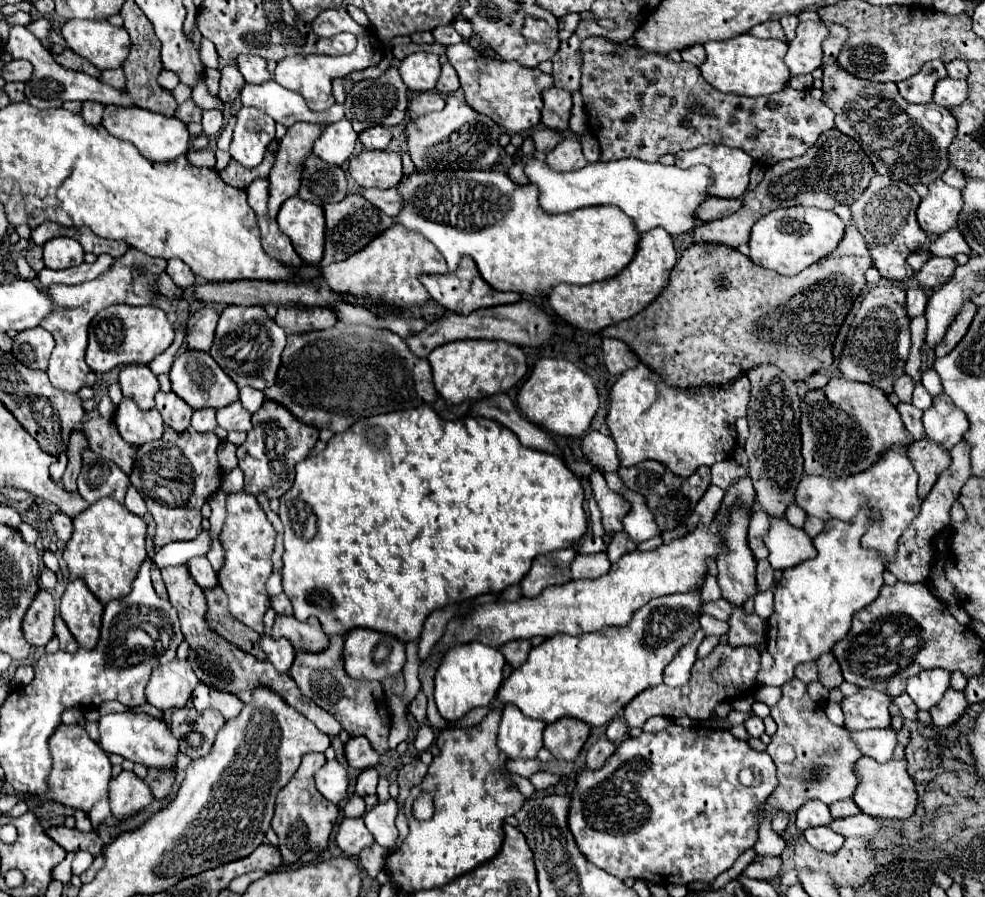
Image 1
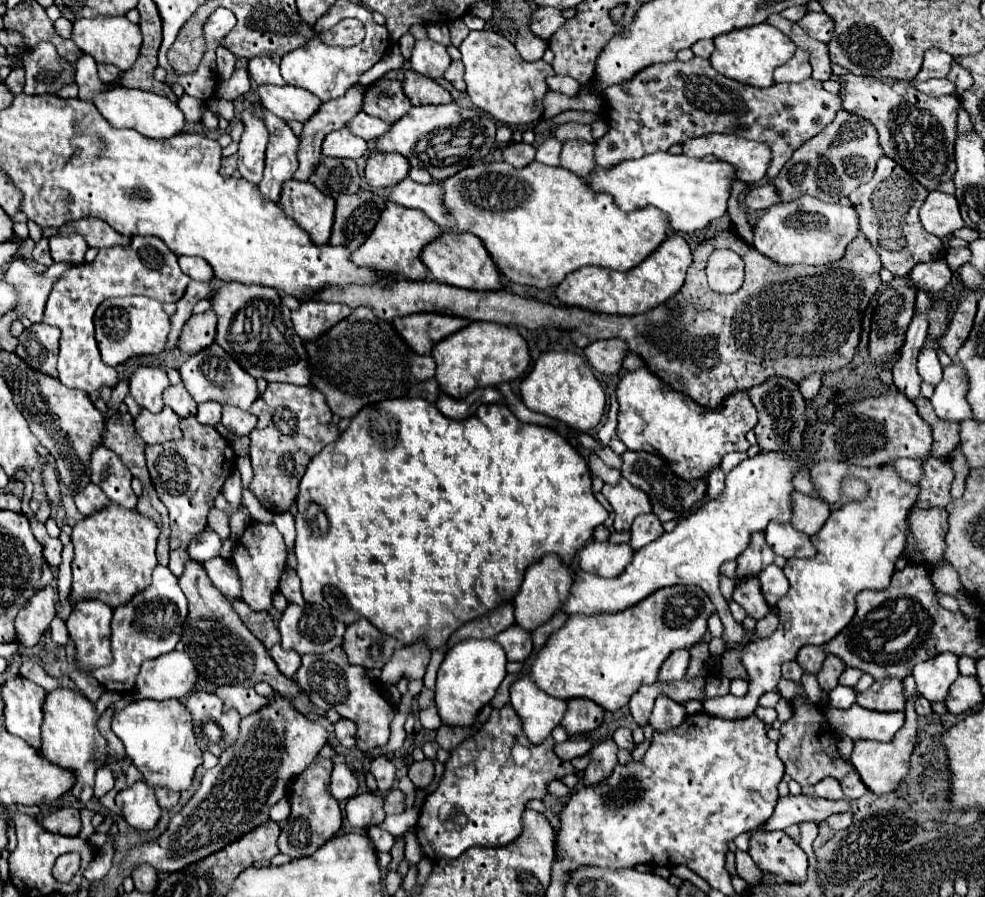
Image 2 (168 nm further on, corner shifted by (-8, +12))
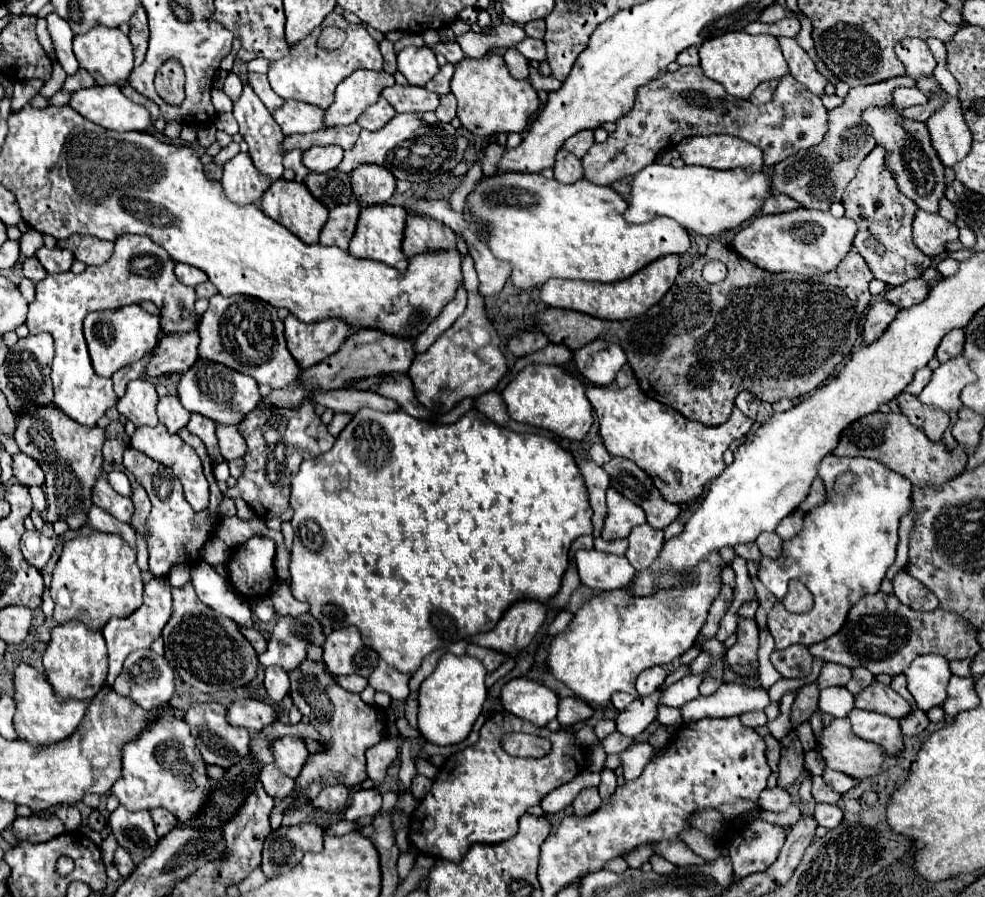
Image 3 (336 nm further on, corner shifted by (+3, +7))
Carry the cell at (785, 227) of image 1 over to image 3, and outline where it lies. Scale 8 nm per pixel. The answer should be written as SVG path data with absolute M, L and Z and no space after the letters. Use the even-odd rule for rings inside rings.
M798 207L778 215L758 215L748 227L740 229L732 241L732 247L760 269L772 273L794 271L802 275L822 275L836 269L838 263L848 255L856 229L856 223L848 217L836 219L830 215L830 211Z

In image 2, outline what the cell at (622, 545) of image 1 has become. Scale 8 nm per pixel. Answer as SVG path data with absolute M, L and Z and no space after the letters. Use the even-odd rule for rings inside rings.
M643 514L637 516L631 528L631 548L639 550L643 546L647 546L649 542L653 542L655 538L659 538L663 534L663 526L659 522L659 518L655 518L655 514Z

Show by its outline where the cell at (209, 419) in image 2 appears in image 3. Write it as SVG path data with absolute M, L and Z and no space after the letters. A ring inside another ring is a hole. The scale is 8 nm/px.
M194 413L194 415L190 417L190 421L188 421L186 429L188 429L190 433L198 435L198 437L204 441L204 445L208 447L208 453L210 453L210 459L212 459L212 463L214 463L214 465L216 465L216 463L220 463L220 461L224 461L224 459L222 459L222 455L220 455L220 451L218 451L216 433L214 433L214 431L216 431L216 423L214 423L212 419L208 419L208 417L204 417L204 415Z

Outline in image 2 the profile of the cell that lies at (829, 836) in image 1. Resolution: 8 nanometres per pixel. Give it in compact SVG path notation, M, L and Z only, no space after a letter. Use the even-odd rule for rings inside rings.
M835 814L835 816L829 816L825 822L833 828L833 830L843 830L851 824L853 820L853 814Z

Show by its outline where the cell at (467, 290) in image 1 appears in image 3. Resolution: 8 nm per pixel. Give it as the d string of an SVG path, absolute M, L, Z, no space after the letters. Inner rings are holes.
M408 215L402 243L406 257L452 249L456 249L456 233L452 233L442 223L436 223L434 219L416 219L414 215Z

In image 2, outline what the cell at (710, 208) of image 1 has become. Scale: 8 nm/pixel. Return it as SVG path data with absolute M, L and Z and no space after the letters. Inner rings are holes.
M763 184L763 186L753 188L753 190L747 194L745 202L747 202L749 208L767 210L767 208L771 208L773 204L779 204L781 198L779 198L779 194L777 194L777 190L775 190L773 184Z

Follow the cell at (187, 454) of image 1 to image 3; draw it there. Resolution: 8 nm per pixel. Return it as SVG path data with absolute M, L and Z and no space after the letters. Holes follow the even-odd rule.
M180 429L178 435L190 445L194 447L194 451L198 453L198 457L202 459L202 465L204 465L204 475L210 483L210 505L196 513L192 511L192 507L188 505L188 501L184 499L184 491L182 491L182 483L178 477L174 477L174 473L150 459L148 455L136 451L136 449L128 449L124 453L124 467L134 473L134 477L138 479L138 483L146 489L150 501L152 501L152 511L150 511L150 519L148 519L148 525L150 525L150 539L148 539L148 553L150 553L150 571L154 577L166 577L170 567L176 565L176 563L190 563L190 565L196 565L200 561L200 547L210 539L210 533L214 531L216 523L218 523L218 505L222 501L222 493L216 485L216 479L212 475L212 461L208 457L208 451L204 447L204 443L192 435L188 429Z

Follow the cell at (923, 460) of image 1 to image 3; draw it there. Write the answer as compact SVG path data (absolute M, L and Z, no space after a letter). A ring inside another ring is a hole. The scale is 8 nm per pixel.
M900 393L896 397L896 401L900 405L900 411L910 419L912 425L922 429L930 441L942 443L944 431L950 425L950 419L948 419L948 415L944 415L944 411L936 411L934 407L924 407L910 393Z

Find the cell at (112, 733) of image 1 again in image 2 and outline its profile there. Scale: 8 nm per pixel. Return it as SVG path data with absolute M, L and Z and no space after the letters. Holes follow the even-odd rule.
M141 700L115 712L113 732L125 744L131 764L141 772L151 788L183 792L191 786L195 770L203 764L201 748L193 732L191 712L179 700Z

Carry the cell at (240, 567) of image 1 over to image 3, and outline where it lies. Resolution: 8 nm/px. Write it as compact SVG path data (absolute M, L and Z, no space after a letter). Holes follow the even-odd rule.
M252 537L234 549L228 561L232 587L246 599L266 595L276 579L274 541Z

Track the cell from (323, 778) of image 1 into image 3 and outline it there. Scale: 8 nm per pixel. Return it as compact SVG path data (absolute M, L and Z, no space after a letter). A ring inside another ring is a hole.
M336 783L322 789L322 793L314 799L314 805L328 811L328 813L340 813L348 803L348 787Z

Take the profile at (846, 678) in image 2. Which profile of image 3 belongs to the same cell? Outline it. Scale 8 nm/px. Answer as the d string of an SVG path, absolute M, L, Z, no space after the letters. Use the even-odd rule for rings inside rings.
M824 663L820 677L818 677L818 685L820 689L824 687L844 687L848 681L852 679L852 671L844 665L836 665L836 663Z

